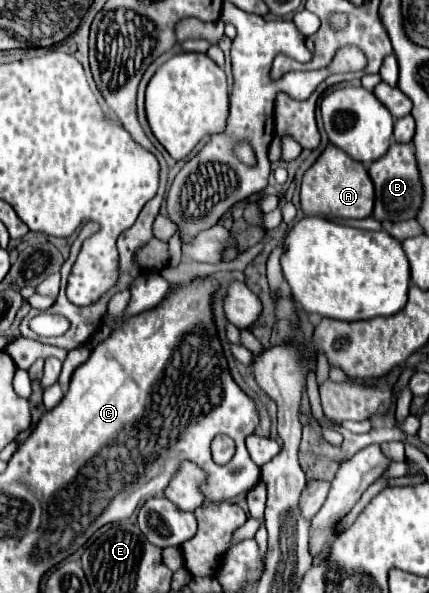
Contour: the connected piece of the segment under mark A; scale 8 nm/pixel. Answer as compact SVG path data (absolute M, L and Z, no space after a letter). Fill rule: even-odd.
M328 144L326 150L320 154L320 158L306 170L302 178L302 188L300 188L300 208L304 216L322 216L322 218L366 218L372 216L372 206L374 206L374 186L372 180L366 172L366 168L360 162L352 162L352 158L342 152L340 148Z

